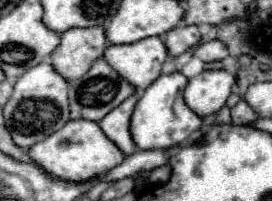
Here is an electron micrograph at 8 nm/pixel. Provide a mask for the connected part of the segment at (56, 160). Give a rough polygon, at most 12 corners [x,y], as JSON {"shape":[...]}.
{"shape":[[70,120],[30,146],[52,176],[76,182],[124,154],[92,120]]}

